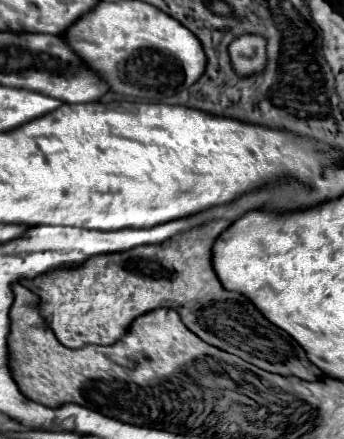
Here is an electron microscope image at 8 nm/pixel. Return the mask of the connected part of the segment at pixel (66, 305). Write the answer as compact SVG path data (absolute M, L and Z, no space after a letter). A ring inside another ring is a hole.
M212 219L200 227L174 235L164 243L140 245L120 253L94 255L78 267L54 269L34 279L22 279L20 283L40 297L42 319L52 329L56 339L68 349L80 349L90 343L112 345L126 333L134 317L144 315L154 307L168 305L174 307L182 323L208 345L214 345L248 363L254 363L268 373L294 375L304 381L322 379L322 371L308 361L304 349L286 331L270 325L244 295L226 291L214 275L210 249L214 245L214 239L228 227L230 223L226 219ZM142 277L152 279L144 279L142 285ZM174 279L184 279L186 285L176 285ZM152 287L168 287L162 291L164 295L182 295L182 289L184 295L186 291L196 291L198 299L176 303L166 301L164 295L158 295L156 301L152 297Z

